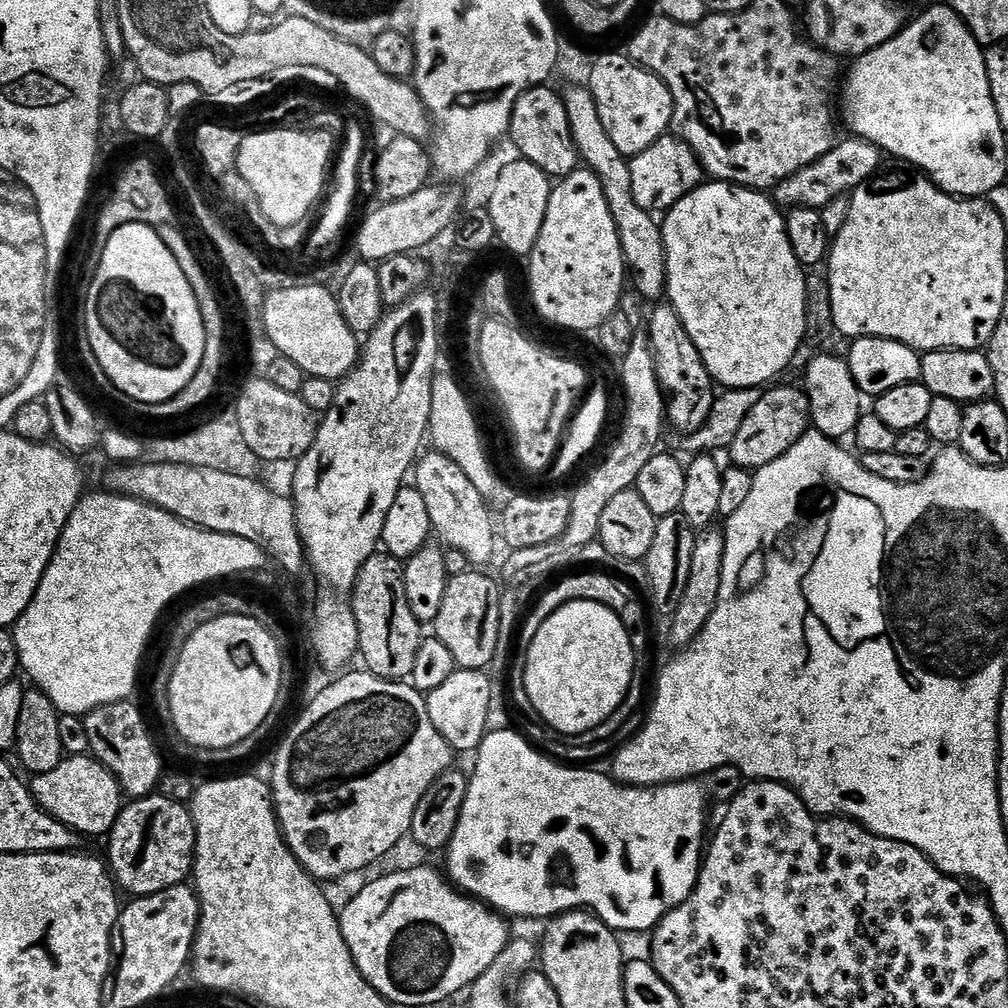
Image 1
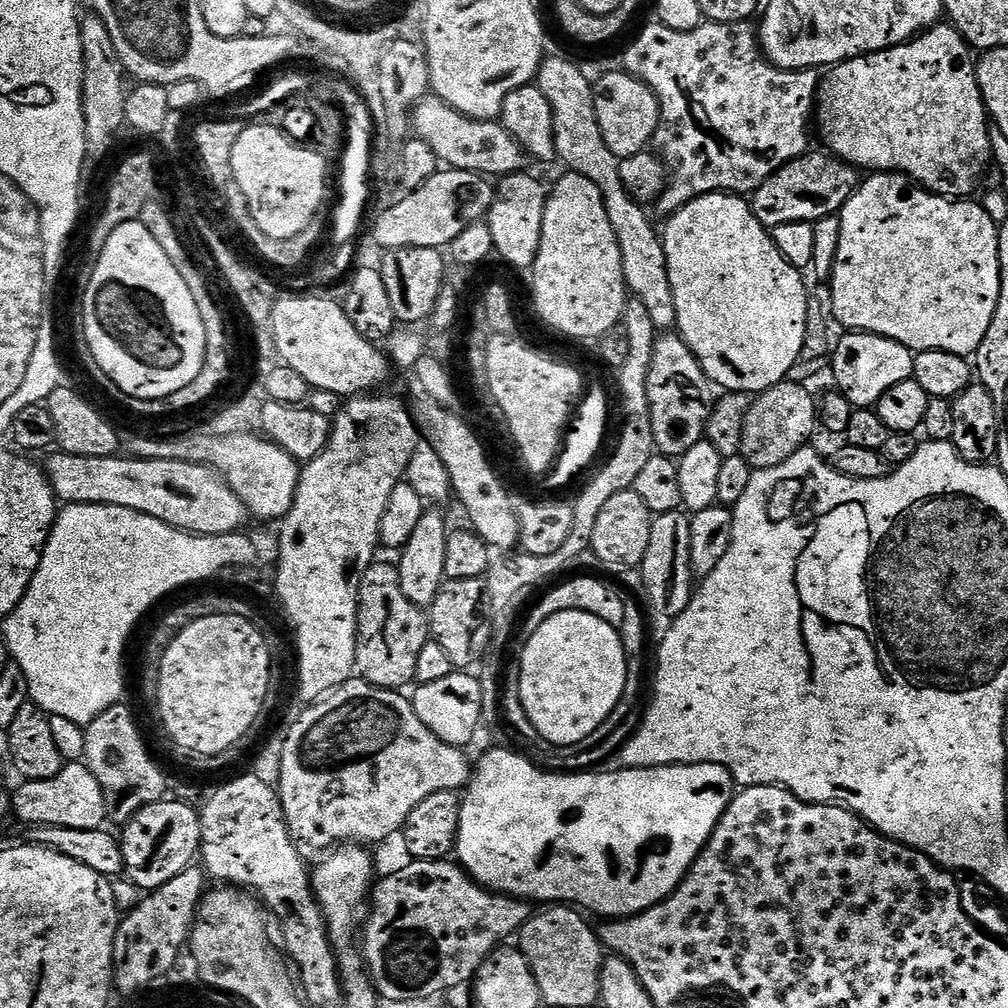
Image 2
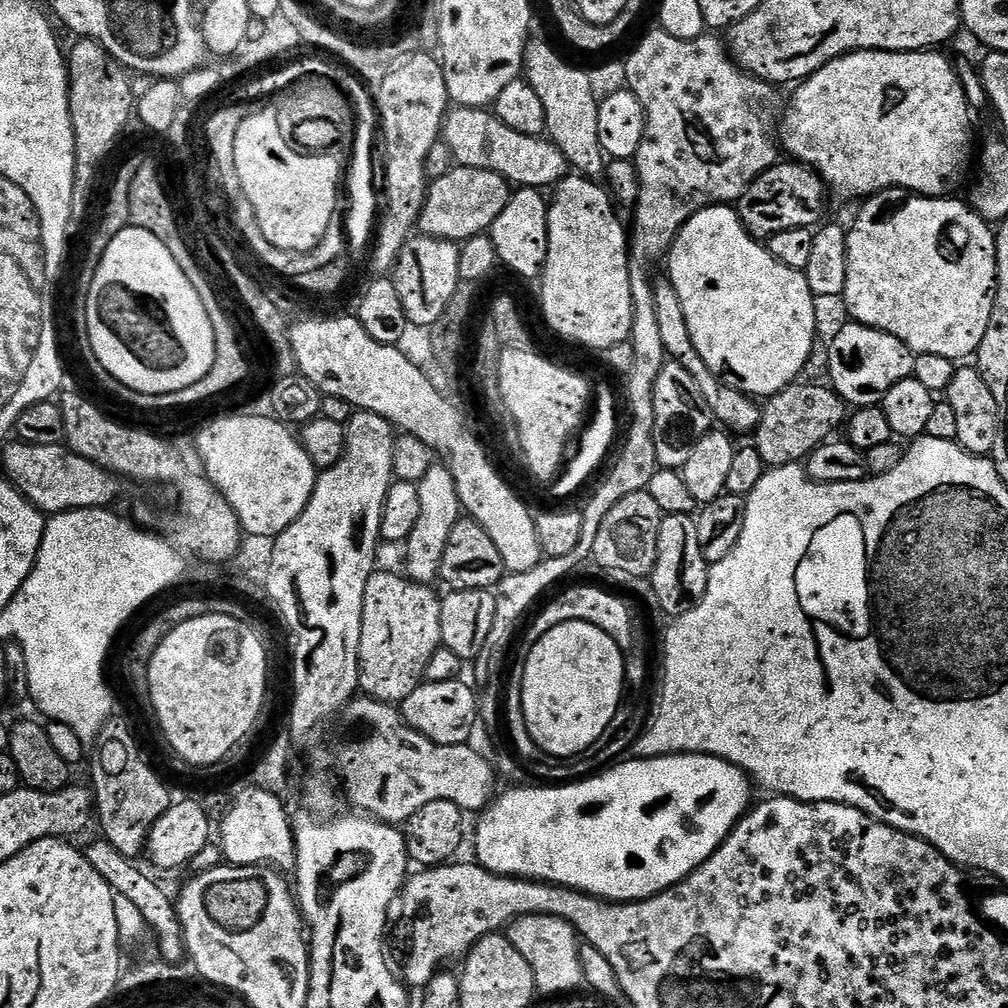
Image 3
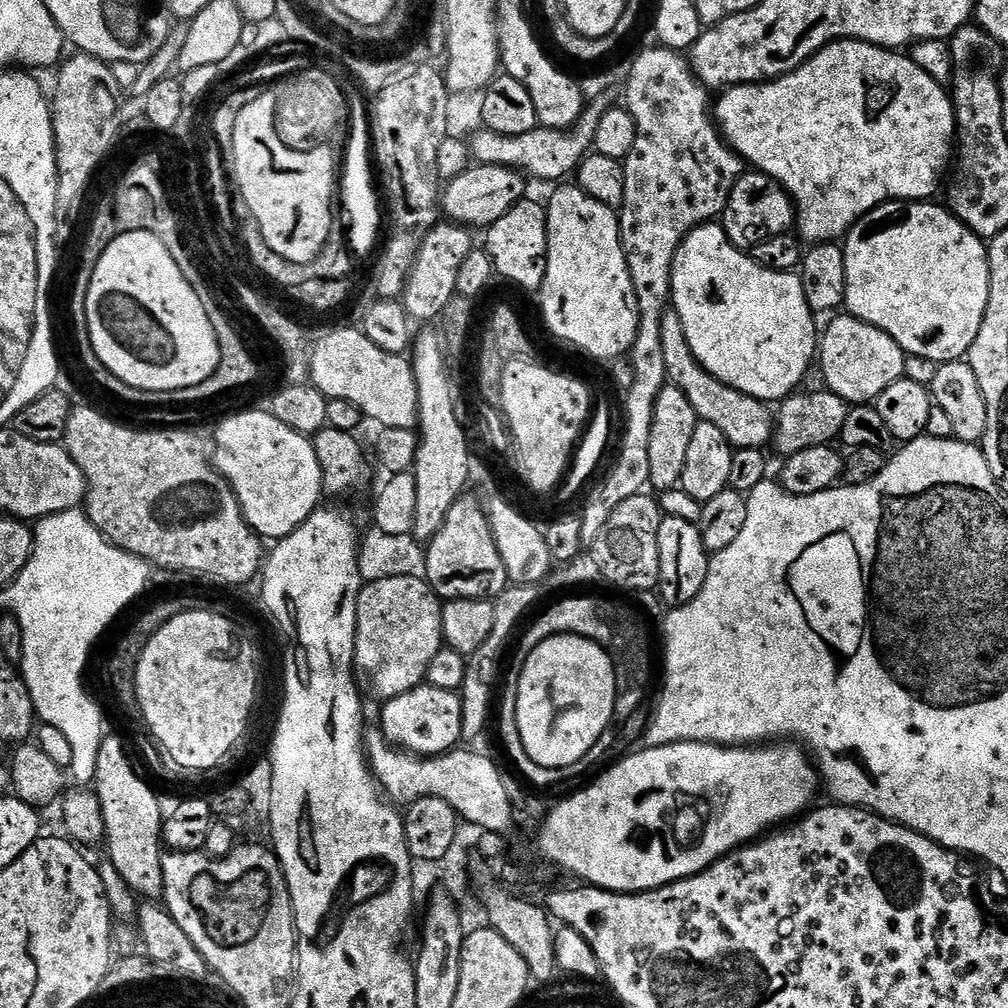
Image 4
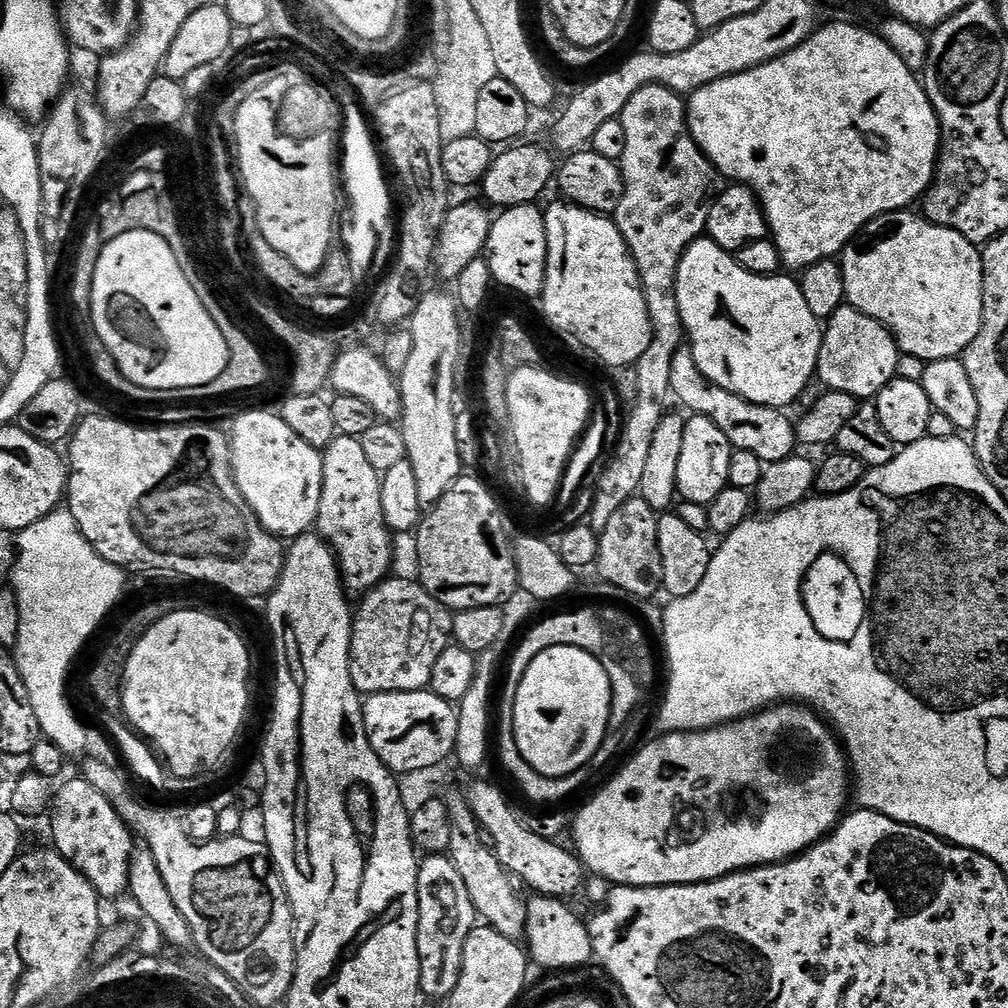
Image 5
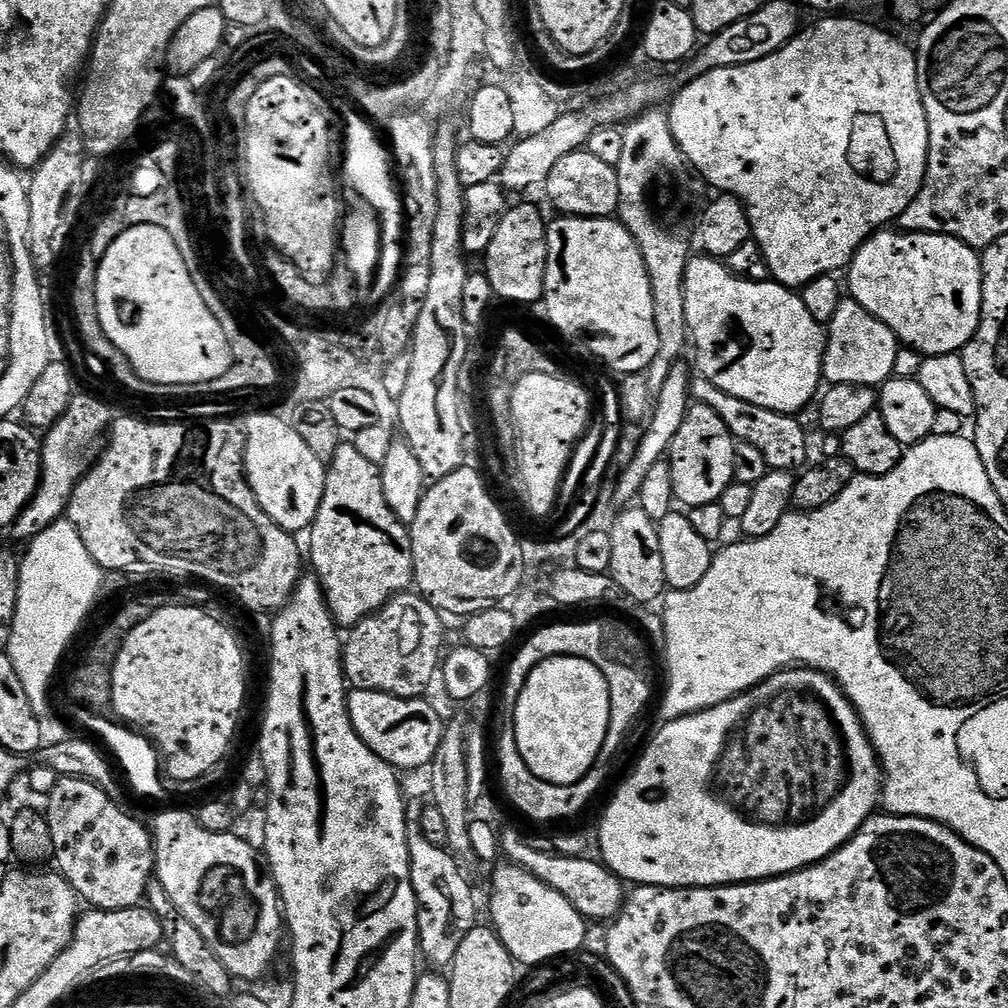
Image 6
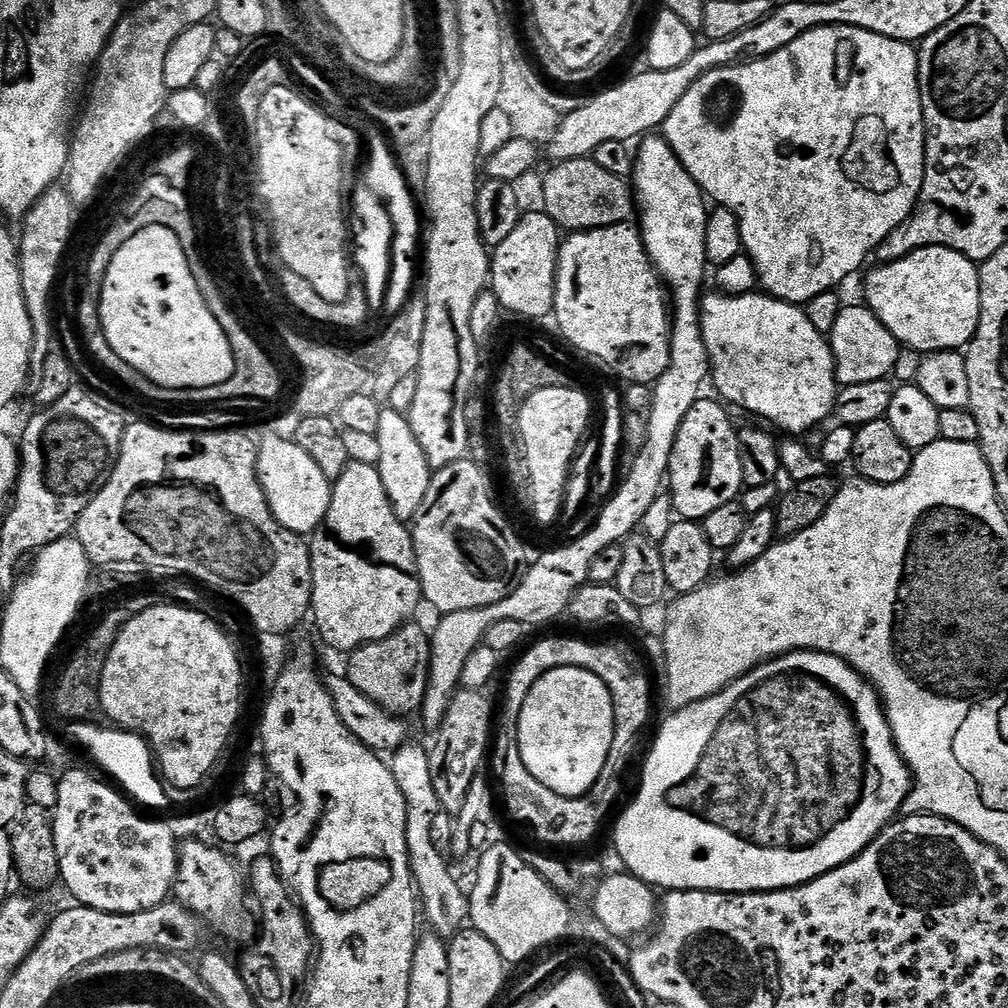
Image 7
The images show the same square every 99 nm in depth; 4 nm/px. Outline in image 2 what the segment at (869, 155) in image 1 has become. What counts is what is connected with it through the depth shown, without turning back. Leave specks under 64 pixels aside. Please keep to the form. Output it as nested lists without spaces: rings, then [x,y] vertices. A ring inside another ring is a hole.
[[[809,150],[766,178],[766,182],[762,182],[762,186],[751,193],[750,203],[756,211],[756,217],[769,230],[786,222],[815,222],[839,213],[858,187],[856,176],[857,169],[833,156],[831,152]]]

